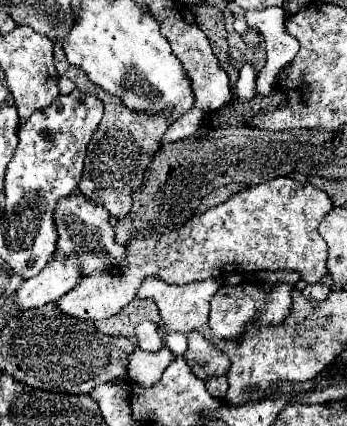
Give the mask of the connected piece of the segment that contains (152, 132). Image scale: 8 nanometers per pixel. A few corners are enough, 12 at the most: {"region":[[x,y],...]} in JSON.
{"region":[[65,59],[59,77],[97,95],[97,125],[79,193],[121,219],[169,129],[167,115],[129,111]]}

